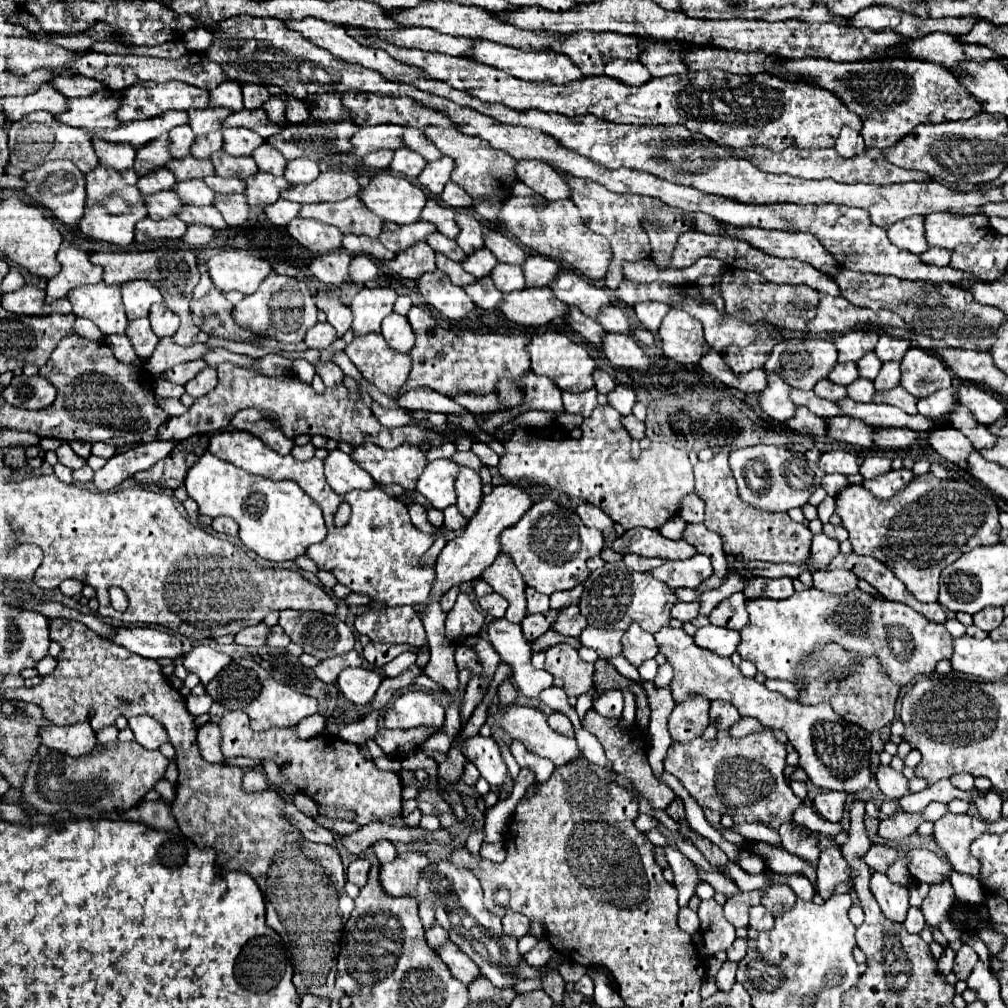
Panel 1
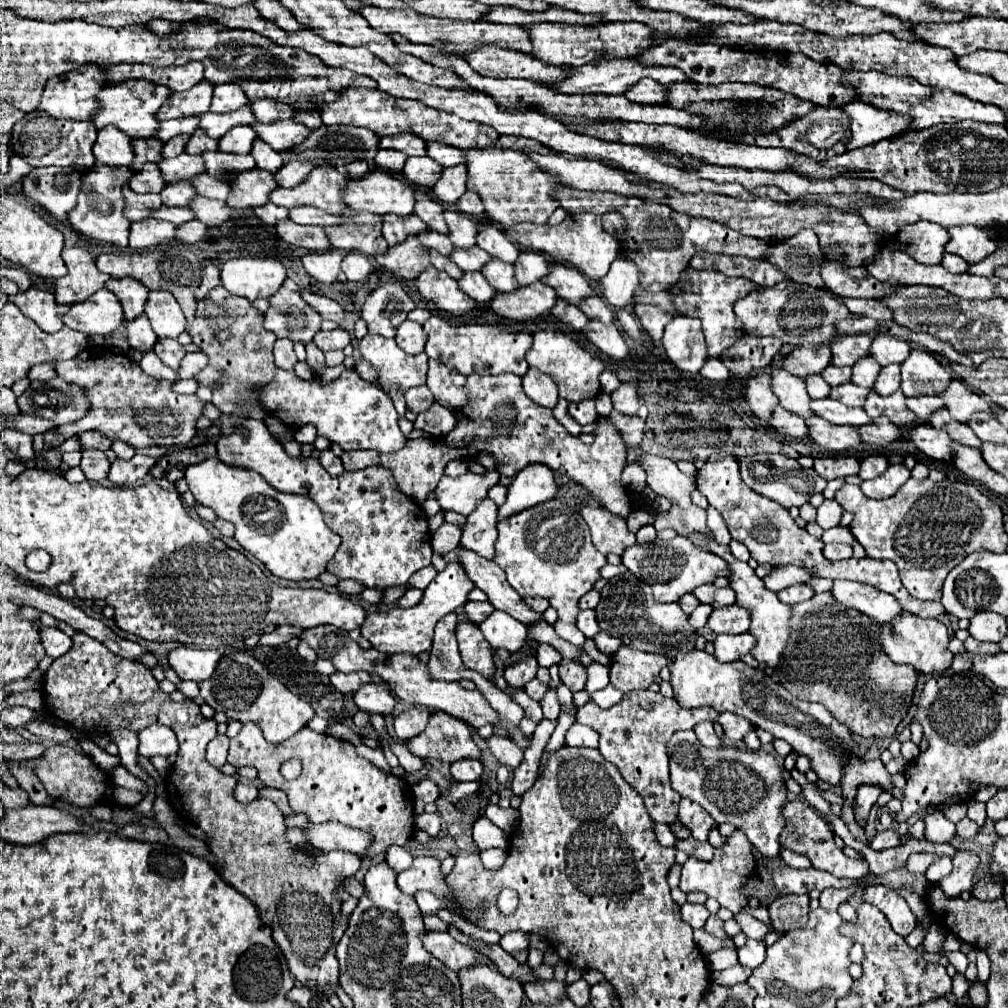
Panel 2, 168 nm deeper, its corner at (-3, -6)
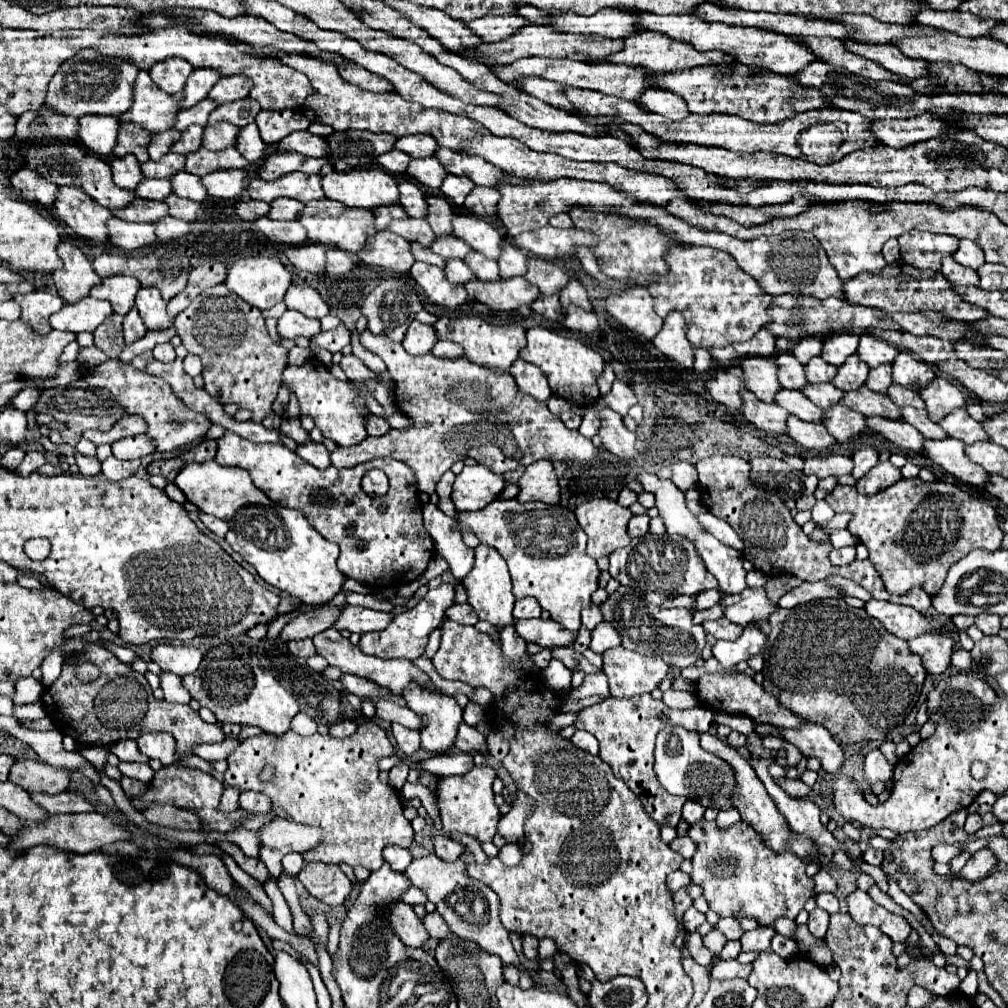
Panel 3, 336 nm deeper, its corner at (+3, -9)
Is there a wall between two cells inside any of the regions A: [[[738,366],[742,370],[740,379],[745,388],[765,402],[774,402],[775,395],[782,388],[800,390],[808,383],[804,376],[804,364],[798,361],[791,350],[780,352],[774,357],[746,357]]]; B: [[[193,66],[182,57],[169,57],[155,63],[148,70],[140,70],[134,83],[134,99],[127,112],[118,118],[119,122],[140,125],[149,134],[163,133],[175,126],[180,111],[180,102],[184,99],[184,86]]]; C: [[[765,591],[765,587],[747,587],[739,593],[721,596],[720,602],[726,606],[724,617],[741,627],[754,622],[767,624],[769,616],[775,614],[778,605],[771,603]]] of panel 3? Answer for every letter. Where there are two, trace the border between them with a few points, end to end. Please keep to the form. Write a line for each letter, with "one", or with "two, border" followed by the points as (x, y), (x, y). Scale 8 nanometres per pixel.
A: two, border (773, 357), (777, 369), (777, 380), (782, 387)
B: two, border (148, 70), (147, 72), (150, 77), (165, 91), (174, 93), (181, 89), (183, 90)
C: one

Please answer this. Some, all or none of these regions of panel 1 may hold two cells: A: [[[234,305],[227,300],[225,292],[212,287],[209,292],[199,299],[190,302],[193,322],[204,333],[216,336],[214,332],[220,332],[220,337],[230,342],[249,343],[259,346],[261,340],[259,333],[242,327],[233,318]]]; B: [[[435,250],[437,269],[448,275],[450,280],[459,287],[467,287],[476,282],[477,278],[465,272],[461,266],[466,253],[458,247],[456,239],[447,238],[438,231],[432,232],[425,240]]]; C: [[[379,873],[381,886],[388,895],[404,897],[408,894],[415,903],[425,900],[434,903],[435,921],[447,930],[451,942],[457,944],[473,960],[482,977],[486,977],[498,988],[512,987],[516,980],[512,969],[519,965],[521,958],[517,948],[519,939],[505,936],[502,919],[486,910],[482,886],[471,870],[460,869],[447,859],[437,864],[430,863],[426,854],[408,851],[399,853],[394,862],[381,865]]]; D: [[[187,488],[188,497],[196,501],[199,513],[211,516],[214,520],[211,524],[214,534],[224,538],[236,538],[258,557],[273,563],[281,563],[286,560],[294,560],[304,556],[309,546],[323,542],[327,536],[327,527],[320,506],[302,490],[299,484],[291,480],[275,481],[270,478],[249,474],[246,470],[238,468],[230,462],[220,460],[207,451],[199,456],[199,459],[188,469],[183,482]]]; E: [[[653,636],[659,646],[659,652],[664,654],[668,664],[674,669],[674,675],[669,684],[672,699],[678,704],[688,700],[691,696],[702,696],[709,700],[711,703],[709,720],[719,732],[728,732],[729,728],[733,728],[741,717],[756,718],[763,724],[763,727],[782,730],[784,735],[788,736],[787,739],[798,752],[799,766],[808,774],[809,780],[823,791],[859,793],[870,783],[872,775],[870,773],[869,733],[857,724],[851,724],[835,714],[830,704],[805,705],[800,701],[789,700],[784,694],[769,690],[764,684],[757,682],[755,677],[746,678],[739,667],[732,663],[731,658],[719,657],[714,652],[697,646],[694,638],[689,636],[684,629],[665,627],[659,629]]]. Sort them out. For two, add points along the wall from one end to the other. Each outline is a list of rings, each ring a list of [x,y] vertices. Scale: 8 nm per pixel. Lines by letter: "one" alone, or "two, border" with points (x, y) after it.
A: one
B: two, border (435, 253), (440, 252), (460, 263)
C: two, border (429, 862), (420, 872), (417, 883), (408, 894)
D: two, border (214, 519), (221, 515), (231, 517), (237, 524), (238, 535)
E: two, border (710, 702), (713, 699), (724, 699), (739, 713), (740, 717)

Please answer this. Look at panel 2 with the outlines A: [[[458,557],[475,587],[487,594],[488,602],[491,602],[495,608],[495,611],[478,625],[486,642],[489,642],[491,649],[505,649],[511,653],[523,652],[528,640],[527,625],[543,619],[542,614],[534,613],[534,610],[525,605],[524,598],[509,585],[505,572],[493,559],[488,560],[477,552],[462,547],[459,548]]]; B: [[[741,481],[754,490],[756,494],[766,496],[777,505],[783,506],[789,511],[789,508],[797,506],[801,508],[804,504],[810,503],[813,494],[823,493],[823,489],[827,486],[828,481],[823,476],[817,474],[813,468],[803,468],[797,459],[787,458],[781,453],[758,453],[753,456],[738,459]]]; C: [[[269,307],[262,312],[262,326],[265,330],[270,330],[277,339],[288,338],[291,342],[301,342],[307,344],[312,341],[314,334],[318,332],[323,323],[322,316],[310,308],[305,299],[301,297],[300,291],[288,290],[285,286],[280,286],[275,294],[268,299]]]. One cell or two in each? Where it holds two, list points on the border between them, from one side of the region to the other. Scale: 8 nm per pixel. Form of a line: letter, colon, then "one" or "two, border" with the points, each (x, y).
A: two, border (495, 609), (509, 613), (526, 626)
B: one
C: one

